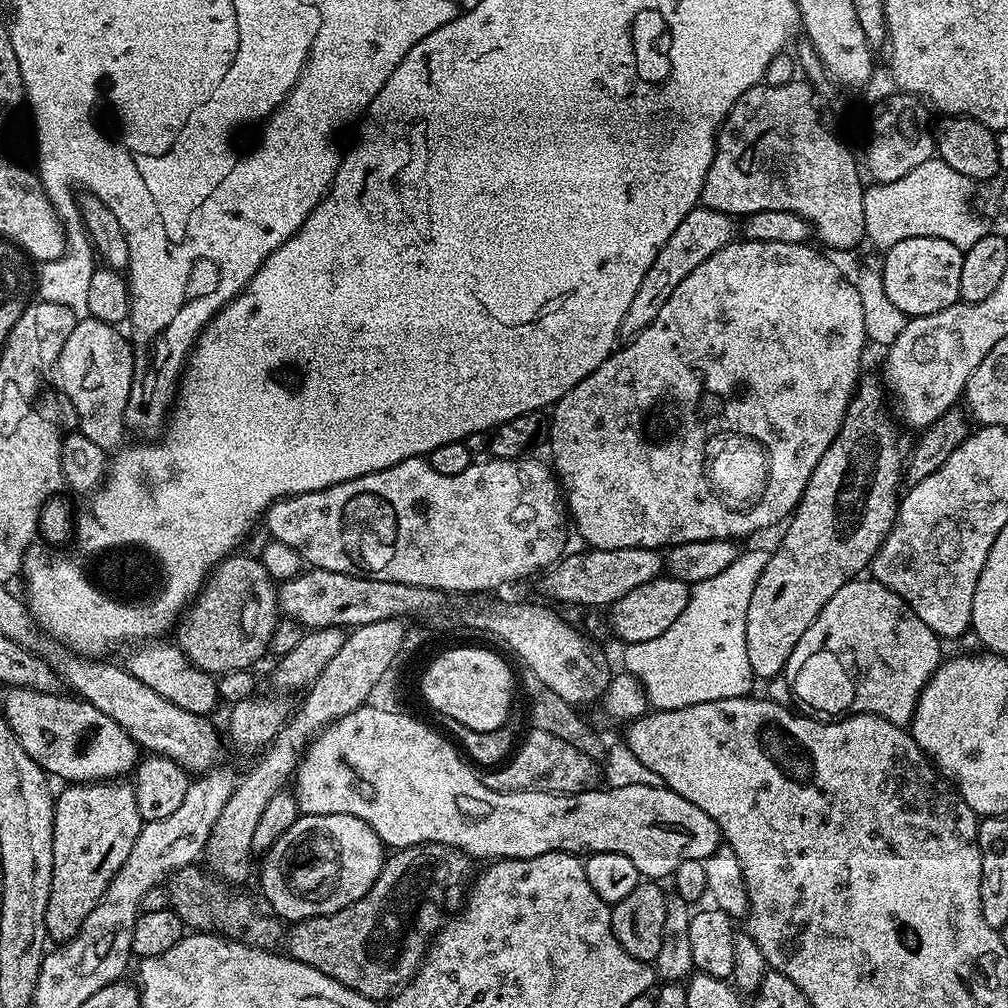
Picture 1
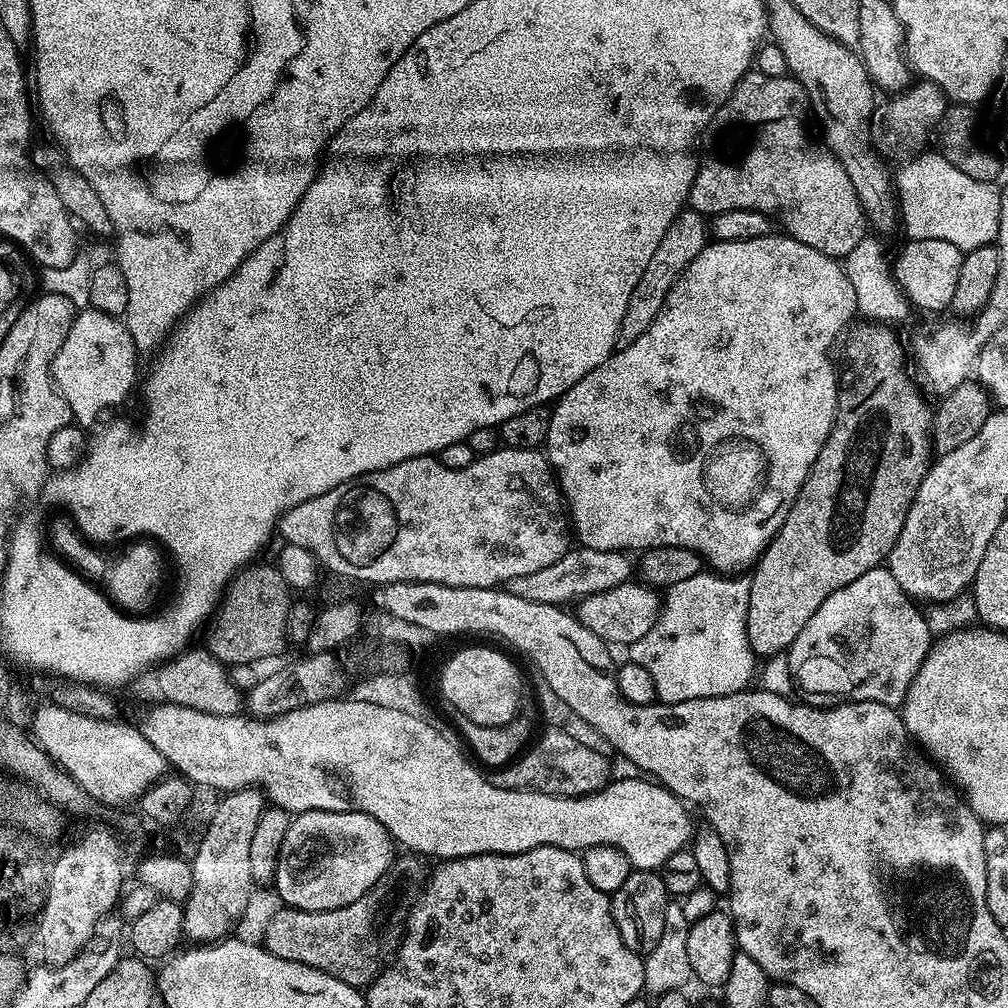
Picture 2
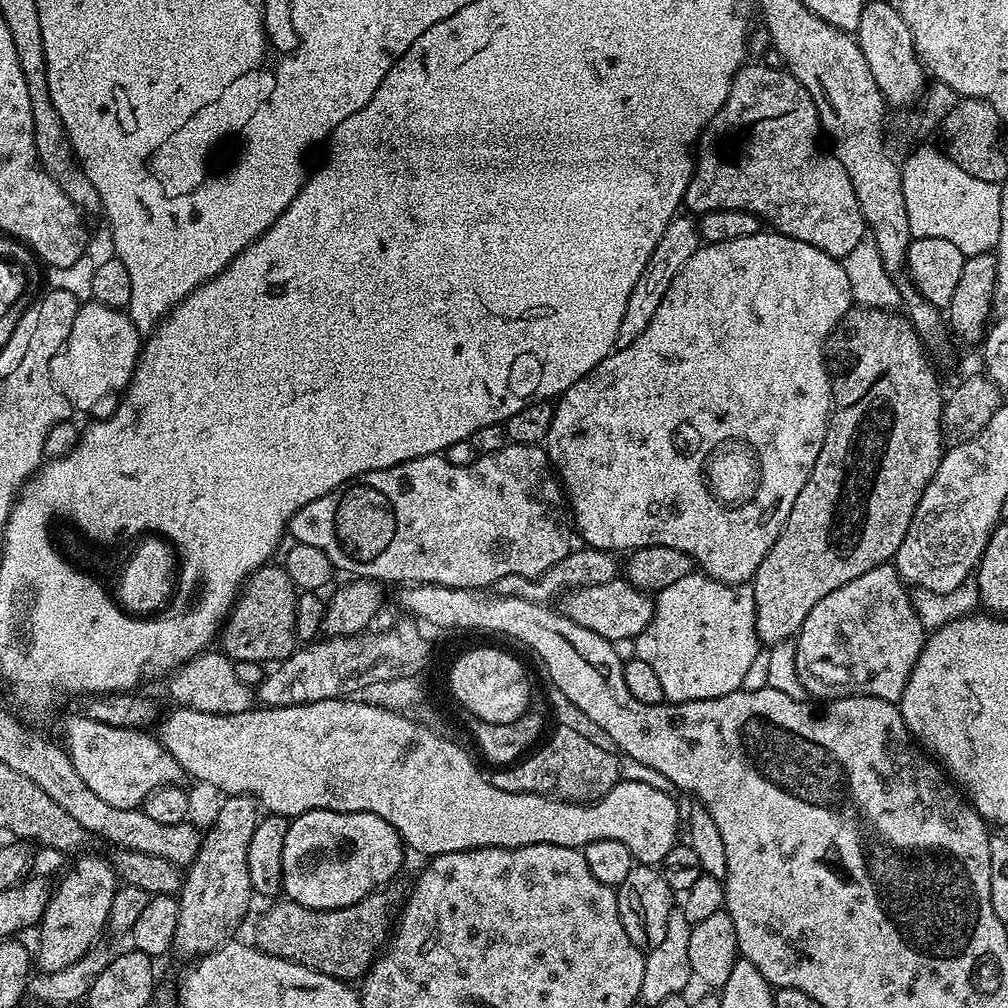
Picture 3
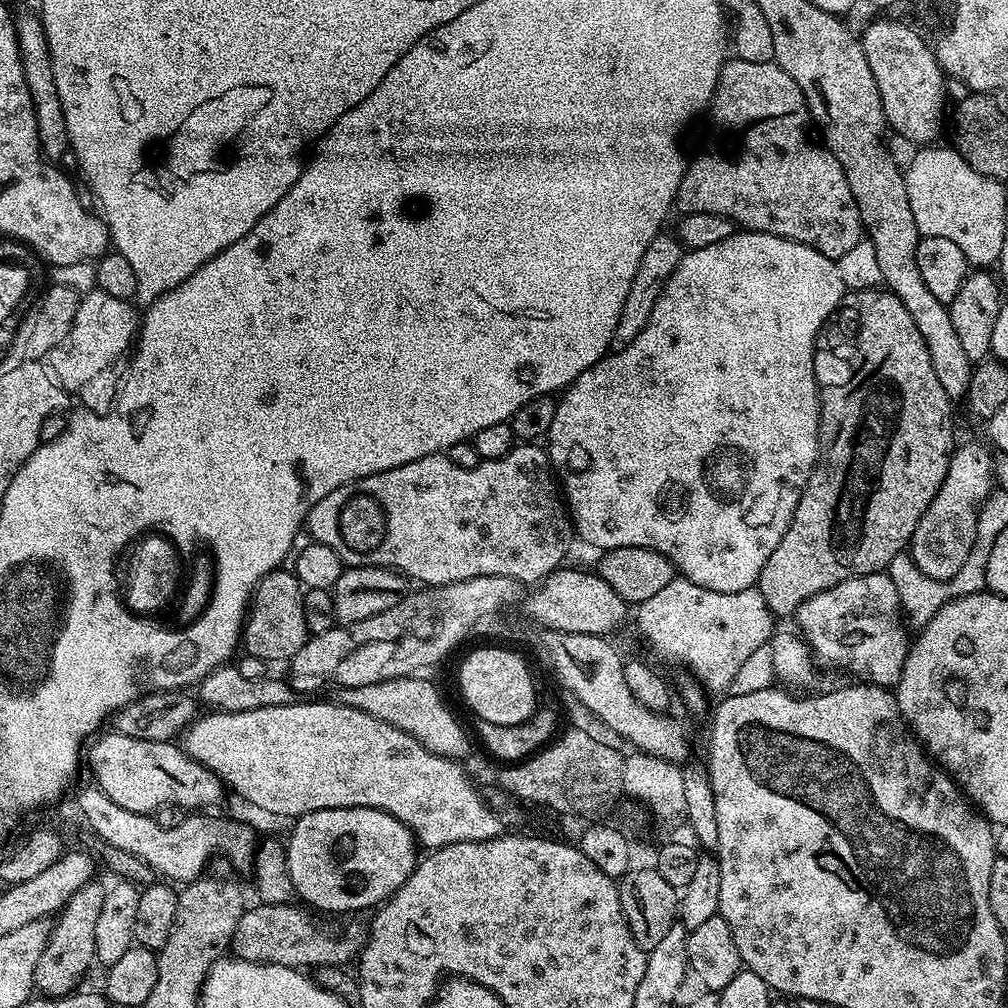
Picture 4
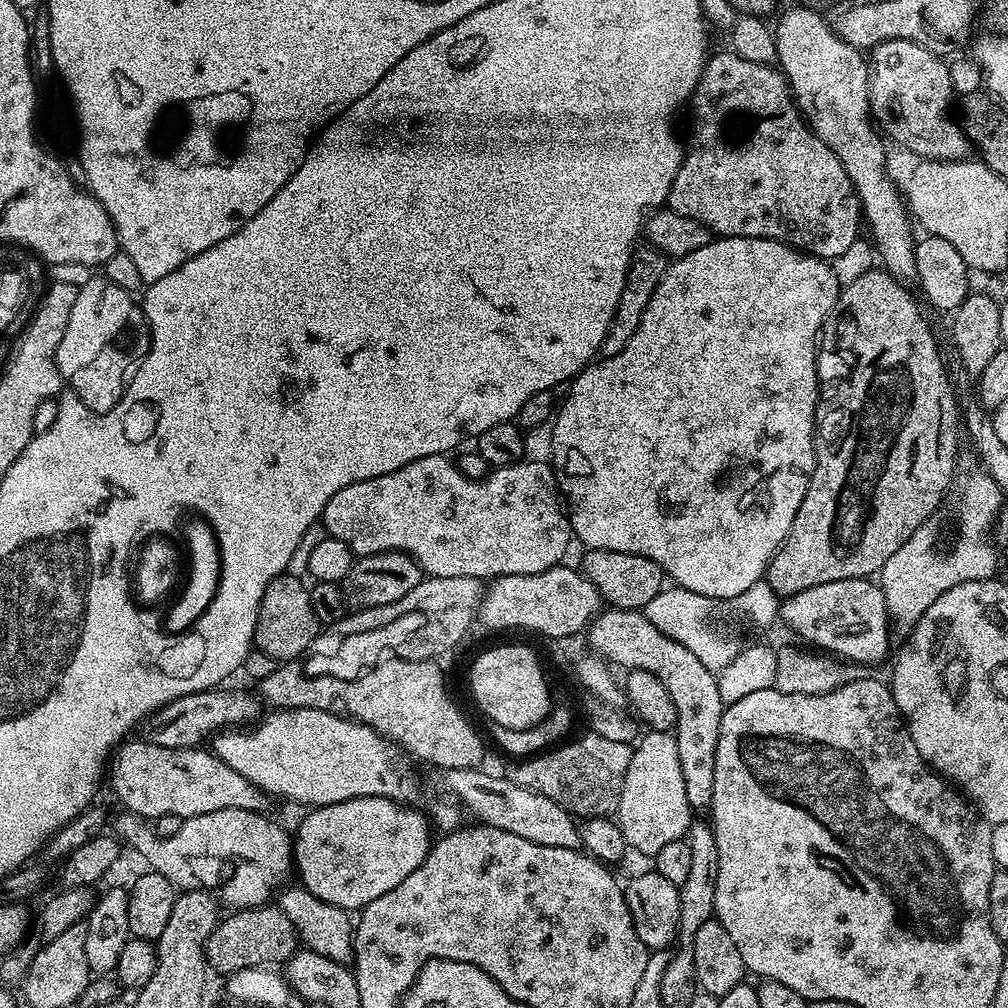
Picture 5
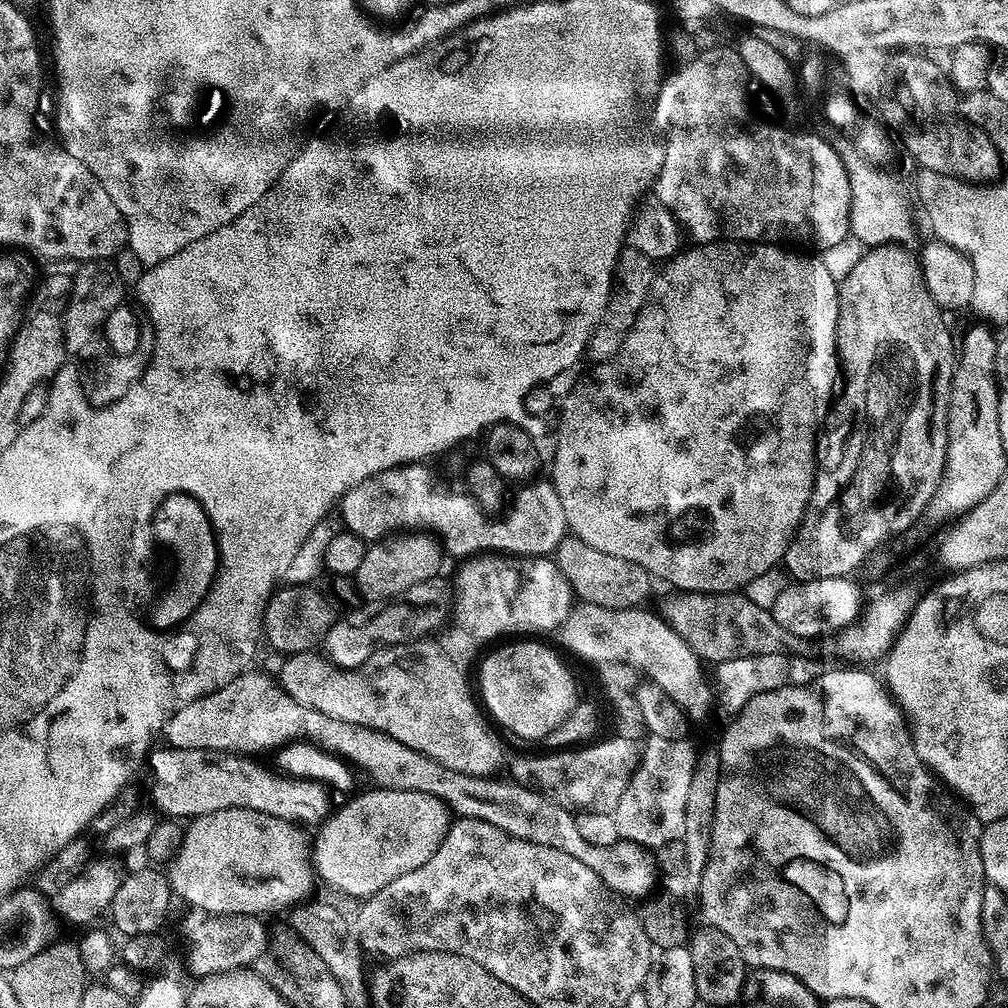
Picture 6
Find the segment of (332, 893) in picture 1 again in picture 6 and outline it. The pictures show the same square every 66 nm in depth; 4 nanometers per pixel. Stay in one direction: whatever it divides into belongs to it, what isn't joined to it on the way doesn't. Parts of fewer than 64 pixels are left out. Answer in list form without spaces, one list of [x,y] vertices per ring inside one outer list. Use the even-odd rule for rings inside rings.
[[[372,787],[329,813],[313,835],[313,871],[332,889],[367,899],[389,882],[416,870],[438,850],[452,816],[448,806],[420,791]]]

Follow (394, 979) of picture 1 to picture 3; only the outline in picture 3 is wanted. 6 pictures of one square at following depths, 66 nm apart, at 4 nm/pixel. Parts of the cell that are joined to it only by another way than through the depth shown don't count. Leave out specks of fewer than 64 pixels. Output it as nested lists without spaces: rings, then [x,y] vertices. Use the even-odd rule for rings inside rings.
[[[388,890],[372,891],[357,904],[338,909],[310,909],[289,900],[277,901],[278,904],[261,918],[256,928],[255,945],[261,952],[301,964],[310,970],[318,970],[322,974],[334,977],[335,980],[359,981],[368,975],[368,969],[372,967],[390,940],[390,925],[394,920],[394,912],[392,916],[392,896],[386,891]]]

